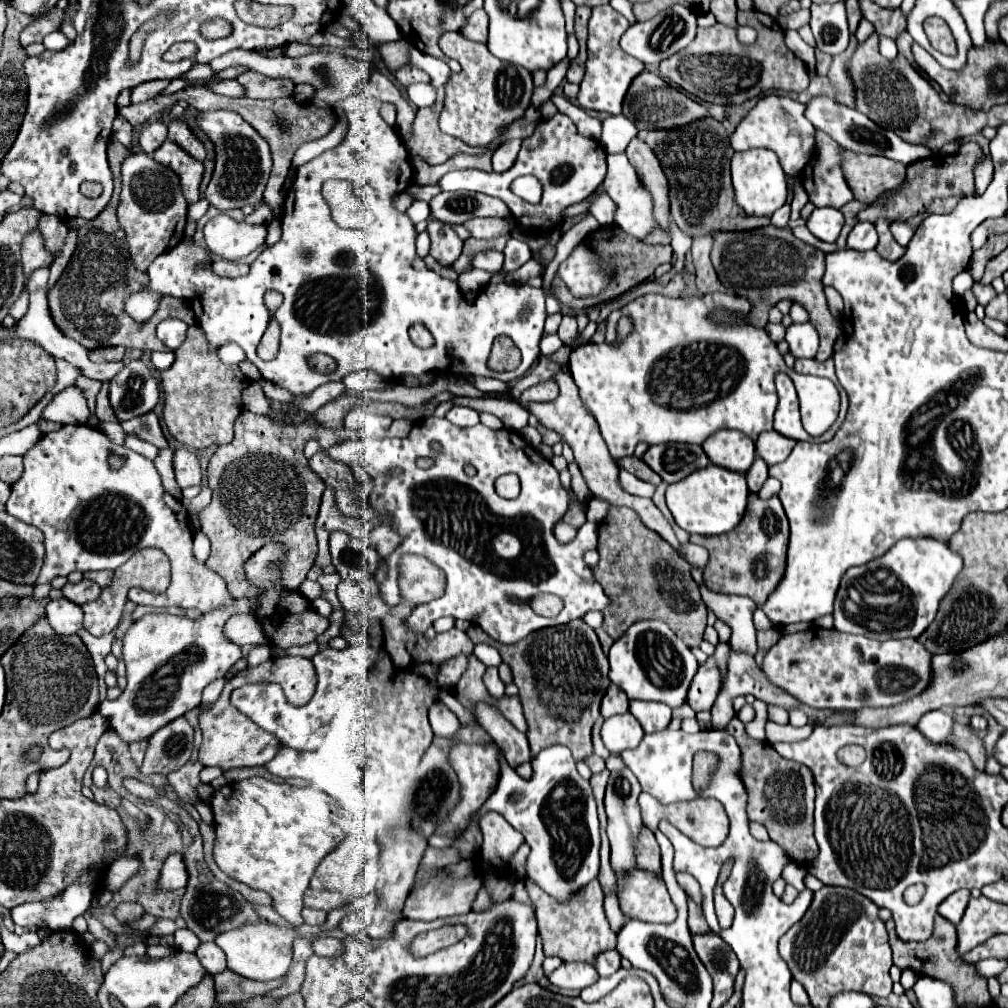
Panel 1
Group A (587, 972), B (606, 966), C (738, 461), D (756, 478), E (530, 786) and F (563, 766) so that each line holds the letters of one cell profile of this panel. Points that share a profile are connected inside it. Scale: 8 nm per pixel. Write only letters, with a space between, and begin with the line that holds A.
A
B
C
D
E F

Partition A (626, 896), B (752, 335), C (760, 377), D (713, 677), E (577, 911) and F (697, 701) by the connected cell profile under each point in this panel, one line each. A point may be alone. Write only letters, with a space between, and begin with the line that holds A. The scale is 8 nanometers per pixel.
A
B C
D F
E

